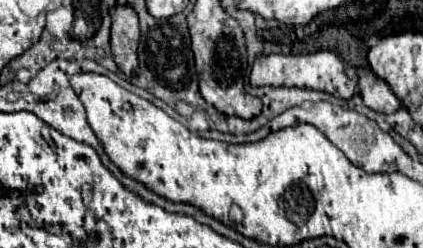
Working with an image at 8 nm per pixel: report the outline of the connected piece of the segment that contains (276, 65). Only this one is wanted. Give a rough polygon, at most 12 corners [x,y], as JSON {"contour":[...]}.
{"contour":[[331,51],[259,55],[253,87],[351,99],[358,79]]}

